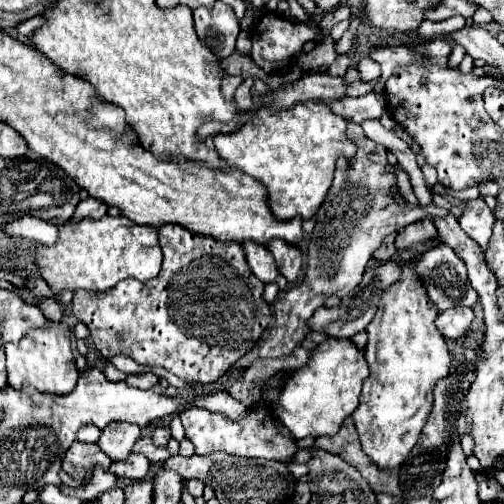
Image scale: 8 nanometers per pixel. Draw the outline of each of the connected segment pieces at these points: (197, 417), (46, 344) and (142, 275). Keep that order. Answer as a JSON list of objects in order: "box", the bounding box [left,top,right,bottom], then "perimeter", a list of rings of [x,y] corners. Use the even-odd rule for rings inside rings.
[{"box":[179,408,297,460],"perimeter":[[[187,408],[179,414],[185,438],[189,438],[195,446],[195,454],[205,456],[211,452],[225,452],[243,458],[265,458],[265,460],[291,460],[297,452],[297,446],[285,426],[275,418],[271,408],[251,408],[247,418],[241,422],[231,422],[221,414],[211,414],[203,408]]]},{"box":[7,322,79,394],"perimeter":[[[47,322],[37,330],[27,332],[17,344],[7,344],[7,380],[11,388],[31,386],[43,394],[71,394],[75,390],[79,372],[75,368],[73,352],[71,352],[71,332],[63,322]]]},{"box":[37,220,161,292],"perimeter":[[[81,220],[79,224],[65,222],[59,226],[59,240],[55,246],[37,244],[37,266],[53,292],[63,290],[93,290],[105,292],[125,278],[147,282],[161,270],[161,248],[157,230],[153,226],[125,224],[125,220]]]}]

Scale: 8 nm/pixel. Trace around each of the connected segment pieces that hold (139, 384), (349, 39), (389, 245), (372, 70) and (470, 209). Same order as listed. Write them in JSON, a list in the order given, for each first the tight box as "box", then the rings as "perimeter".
[{"box":[125,374,155,390],"perimeter":[[[135,374],[135,376],[127,376],[125,380],[129,386],[139,388],[139,390],[149,390],[155,386],[155,374]]]},{"box":[335,18,361,55],"perimeter":[[[355,18],[350,22],[350,26],[348,30],[343,34],[341,39],[335,43],[335,49],[337,52],[337,55],[347,53],[354,42],[354,38],[357,34],[357,28],[361,24],[360,18]]]},{"box":[375,234,395,260],"perimeter":[[[391,234],[391,236],[387,236],[385,240],[383,240],[383,246],[375,252],[375,258],[379,258],[379,260],[389,260],[393,254],[395,254],[395,246],[393,246],[393,240],[395,240],[395,234]]]},{"box":[359,56,381,82],"perimeter":[[[371,56],[363,58],[359,62],[359,72],[361,72],[361,80],[369,82],[369,80],[375,80],[381,76],[381,70],[379,70],[379,62],[375,62]]]},{"box":[459,200,495,250],"perimeter":[[[467,200],[461,204],[463,214],[459,216],[461,228],[485,250],[491,238],[495,216],[485,204],[485,200]]]}]

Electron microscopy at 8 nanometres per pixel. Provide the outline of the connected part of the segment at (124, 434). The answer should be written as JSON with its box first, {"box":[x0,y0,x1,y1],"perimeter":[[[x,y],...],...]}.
{"box":[99,422,141,460],"perimeter":[[[111,422],[101,438],[99,448],[111,458],[111,460],[125,460],[133,448],[133,444],[141,438],[141,428],[129,422]]]}

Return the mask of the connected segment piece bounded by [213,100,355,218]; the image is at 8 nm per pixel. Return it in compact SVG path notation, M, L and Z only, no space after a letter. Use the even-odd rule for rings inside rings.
M309 100L281 110L261 106L253 114L251 126L235 132L235 140L233 134L229 140L227 134L217 134L213 142L227 164L267 186L269 204L277 218L311 218L331 188L337 160L347 158L351 162L355 156L355 144L347 140L345 130L347 122L333 114L325 102Z

